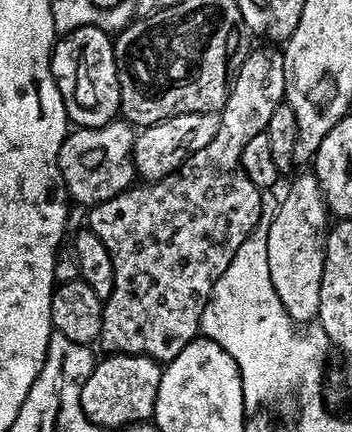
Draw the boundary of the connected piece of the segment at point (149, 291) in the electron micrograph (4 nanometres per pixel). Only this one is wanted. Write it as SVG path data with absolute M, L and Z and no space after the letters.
M274 44L258 45L262 46L256 47L239 64L238 75L236 73L233 75L230 95L224 104L224 108L220 111L219 131L216 132L216 136L213 136L208 144L204 145L204 148L201 148L195 154L189 155L181 167L172 171L170 175L164 176L163 179L157 182L135 184L112 200L104 200L98 206L89 207L90 222L88 222L88 229L96 232L96 236L100 236L100 240L104 240L104 248L108 248L108 256L112 256L114 287L112 288L112 296L108 296L102 303L102 323L100 324L100 336L98 337L100 346L103 346L106 352L110 354L142 354L146 358L153 358L159 364L168 363L176 356L180 356L180 352L184 352L184 348L199 337L200 316L208 304L215 280L220 276L224 276L228 264L232 264L232 256L236 252L236 248L240 248L240 244L244 244L244 240L256 228L258 217L262 211L263 191L259 190L256 184L252 184L252 180L248 180L248 176L244 172L242 167L244 144L248 144L248 140L252 140L252 136L266 133L268 120L272 120L272 112L276 112L276 108L283 105L286 96L282 50Z

